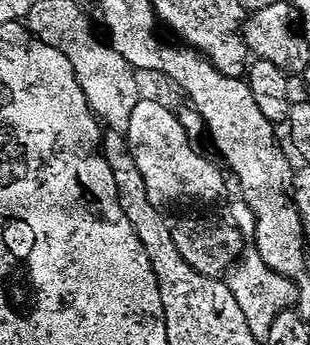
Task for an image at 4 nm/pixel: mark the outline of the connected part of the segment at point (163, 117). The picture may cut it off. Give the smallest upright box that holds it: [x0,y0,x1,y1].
[126,97,225,209]

